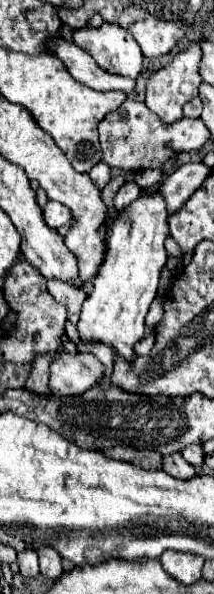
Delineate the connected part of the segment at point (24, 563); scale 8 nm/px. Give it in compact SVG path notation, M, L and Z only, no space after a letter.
M21 551L17 563L25 577L39 577L39 563L35 551Z

